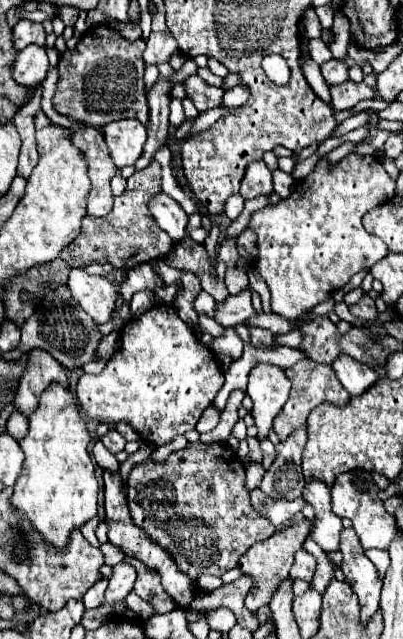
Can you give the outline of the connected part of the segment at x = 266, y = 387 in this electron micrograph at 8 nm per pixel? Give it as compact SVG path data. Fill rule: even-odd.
M260 363L250 371L250 381L246 391L254 401L252 417L258 429L256 439L262 441L268 437L274 417L280 413L280 409L288 399L290 383L280 367Z

